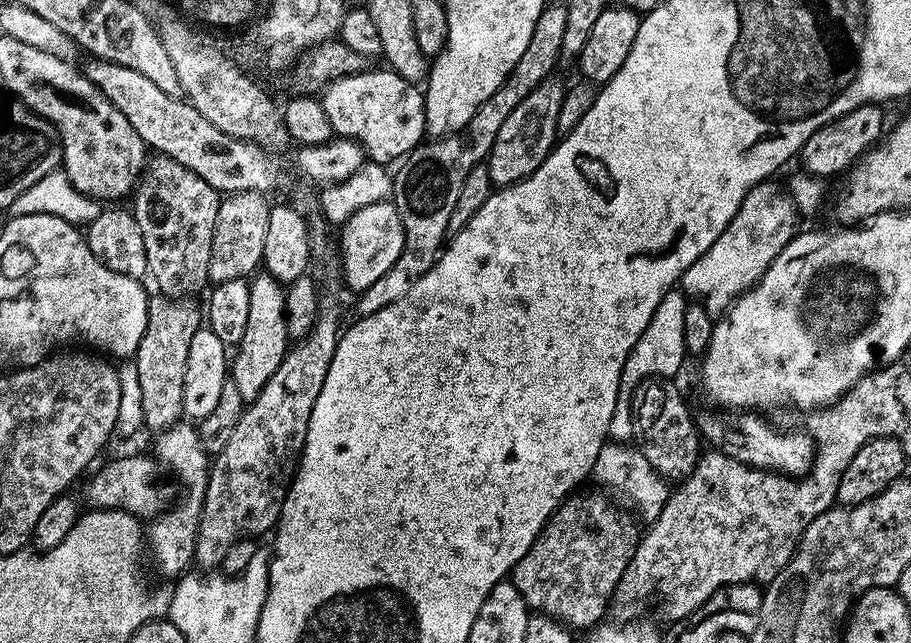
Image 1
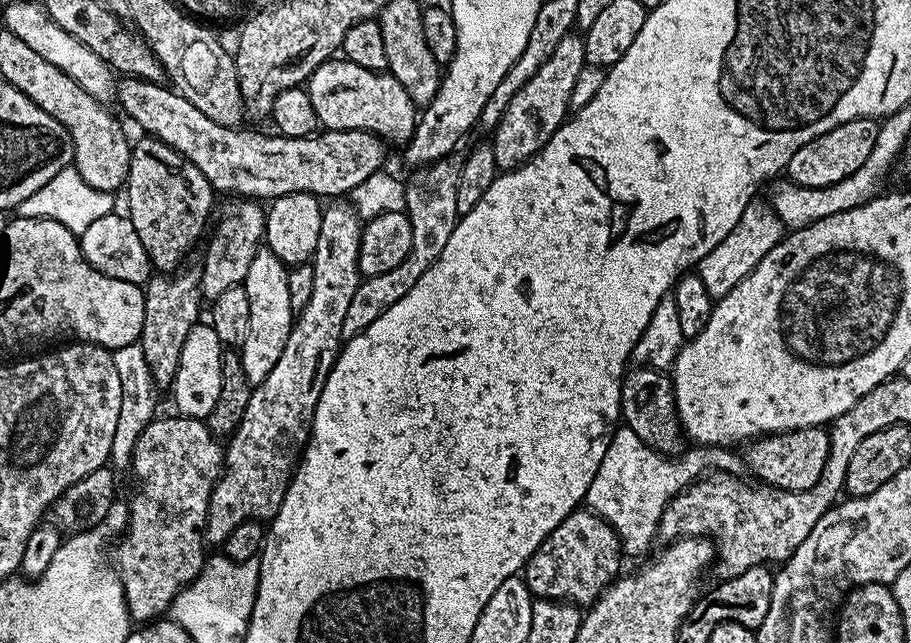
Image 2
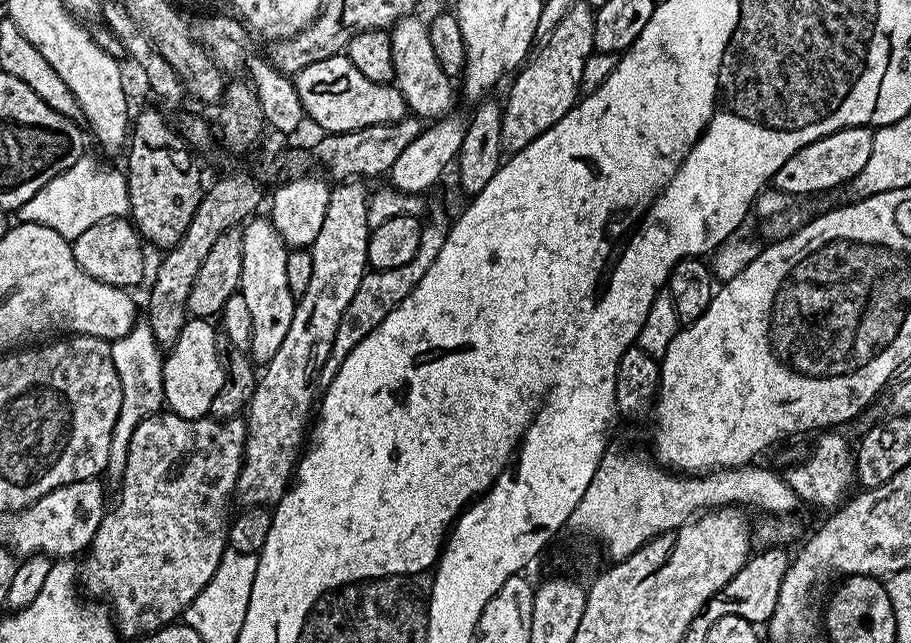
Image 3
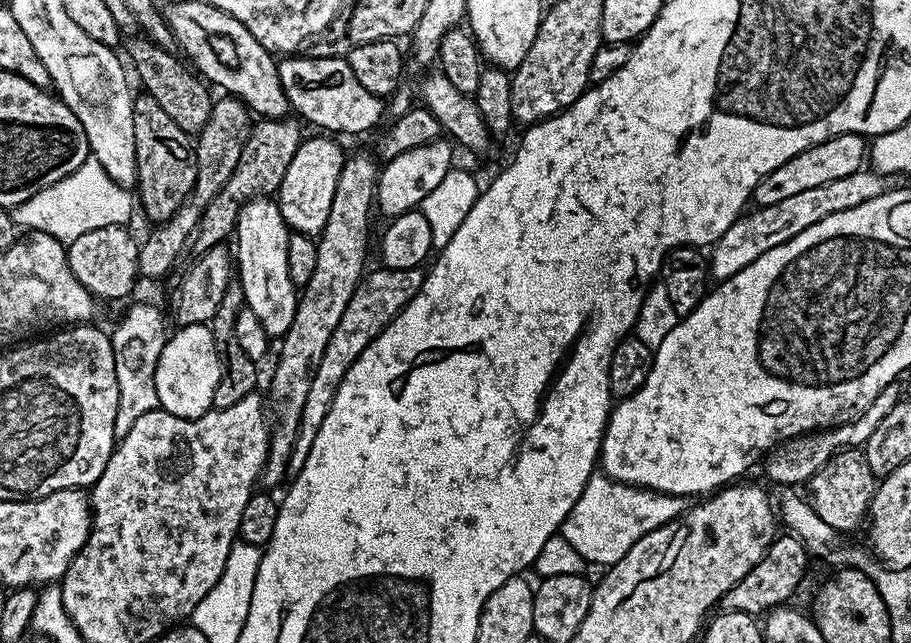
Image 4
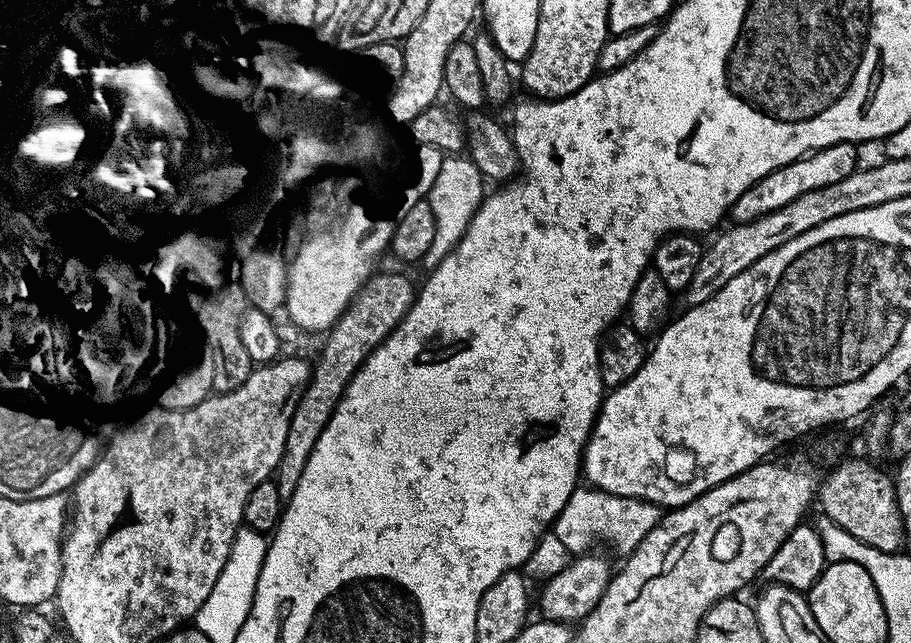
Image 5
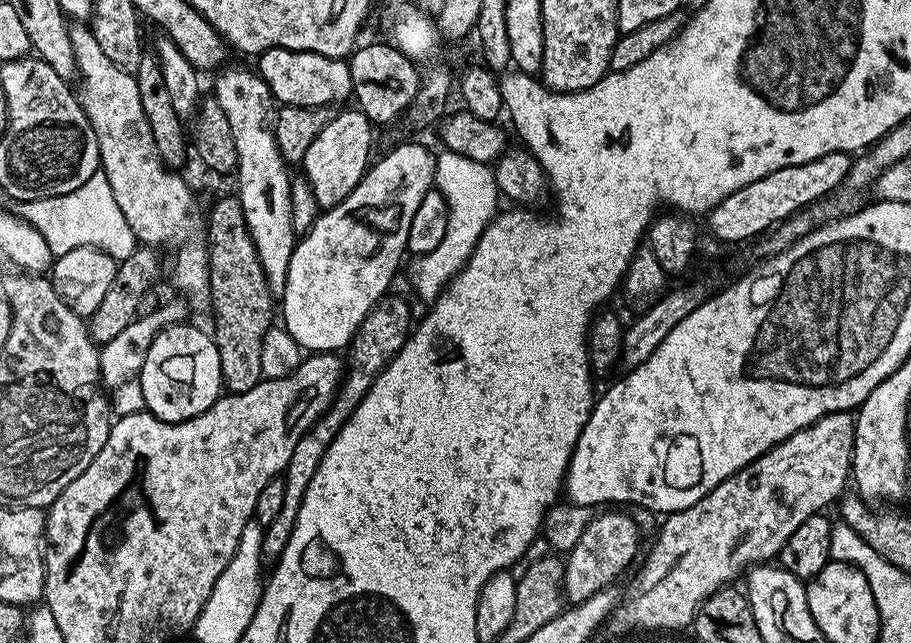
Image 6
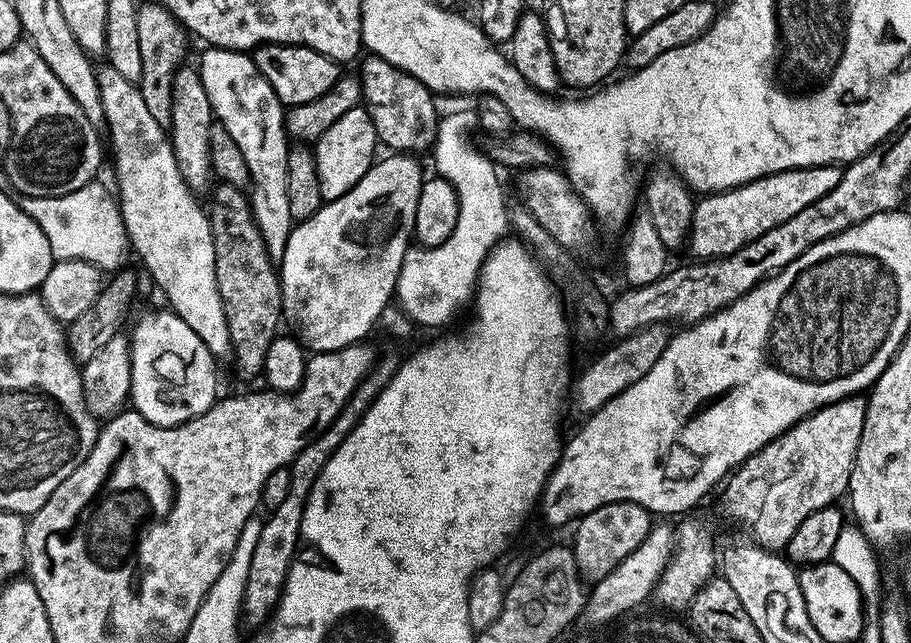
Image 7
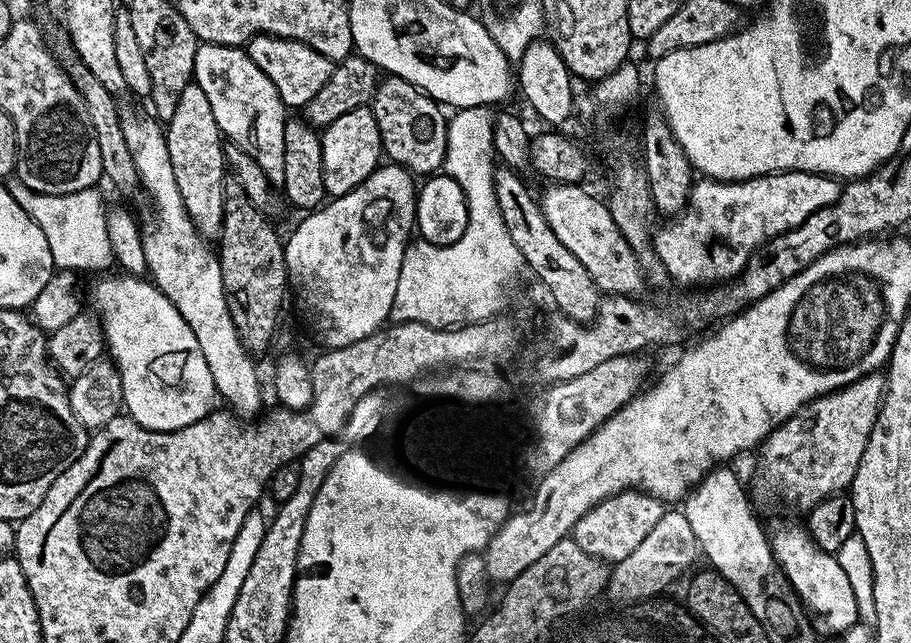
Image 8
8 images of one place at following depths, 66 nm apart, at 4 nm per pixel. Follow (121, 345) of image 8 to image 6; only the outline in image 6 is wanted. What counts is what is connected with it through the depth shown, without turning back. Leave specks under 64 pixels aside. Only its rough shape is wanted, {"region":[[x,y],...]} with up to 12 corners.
{"region":[[192,322],[152,339],[144,407],[177,424],[222,395],[215,339]]}

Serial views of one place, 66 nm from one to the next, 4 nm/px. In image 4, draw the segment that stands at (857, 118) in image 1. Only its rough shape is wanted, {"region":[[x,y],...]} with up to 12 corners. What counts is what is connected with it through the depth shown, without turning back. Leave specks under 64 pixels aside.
{"region":[[843,132],[802,150],[758,182],[774,206],[865,167],[869,145]]}

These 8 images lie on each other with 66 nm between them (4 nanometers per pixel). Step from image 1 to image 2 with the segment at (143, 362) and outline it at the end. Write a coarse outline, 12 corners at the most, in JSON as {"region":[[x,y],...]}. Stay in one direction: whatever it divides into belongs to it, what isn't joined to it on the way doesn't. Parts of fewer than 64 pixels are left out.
{"region":[[201,269],[153,275],[138,343],[171,389],[202,320]]}

